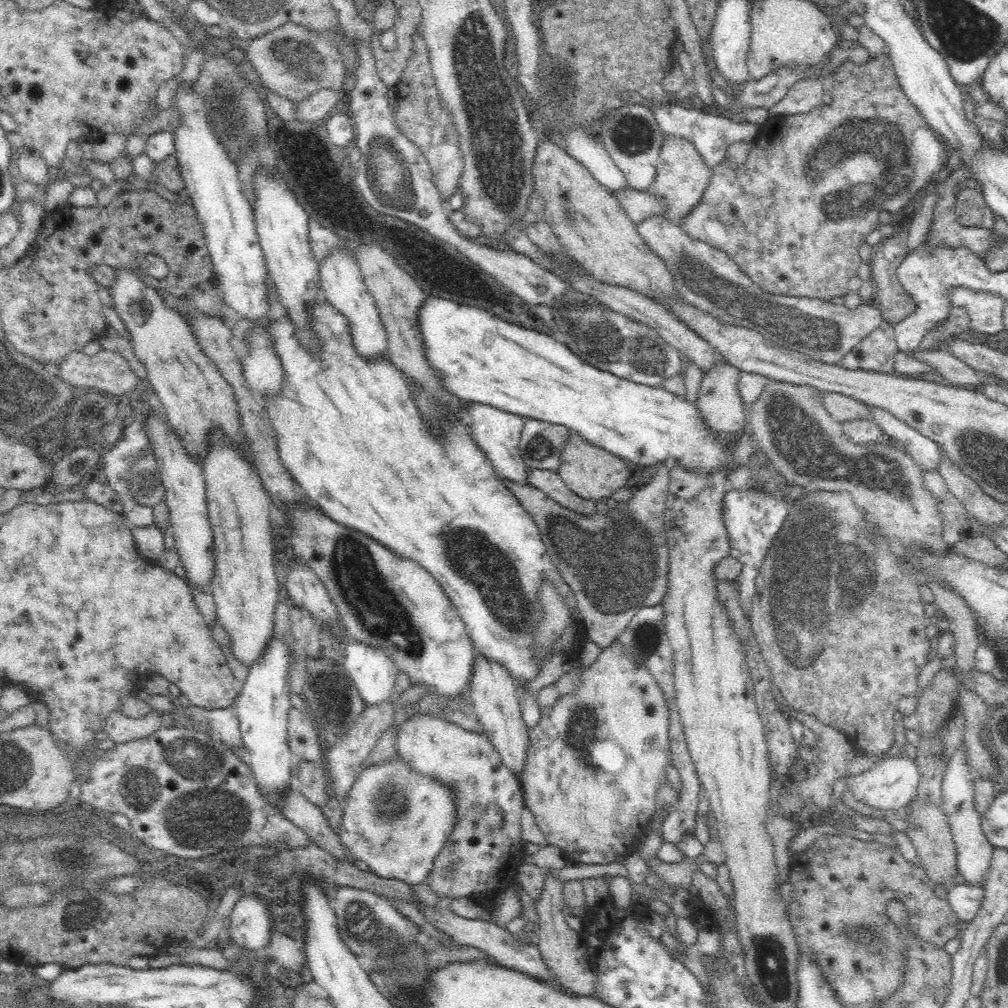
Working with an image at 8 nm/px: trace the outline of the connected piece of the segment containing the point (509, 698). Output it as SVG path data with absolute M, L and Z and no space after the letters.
M476 655L468 688L472 697L472 708L482 724L483 732L498 751L504 766L517 779L522 778L526 766L526 752L530 746L530 729L522 717L518 683L499 662Z

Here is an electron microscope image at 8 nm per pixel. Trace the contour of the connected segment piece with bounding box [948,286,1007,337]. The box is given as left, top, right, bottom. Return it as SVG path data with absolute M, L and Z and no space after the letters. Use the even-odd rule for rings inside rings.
M958 286L948 290L948 297L953 305L964 307L968 312L970 331L981 333L983 337L996 335L1005 328L1002 313L1007 303L1001 296Z

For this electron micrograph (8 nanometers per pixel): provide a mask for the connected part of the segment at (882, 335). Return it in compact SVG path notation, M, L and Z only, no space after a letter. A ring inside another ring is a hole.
M883 320L867 338L844 356L841 365L849 370L895 374L894 363L898 353L894 325Z

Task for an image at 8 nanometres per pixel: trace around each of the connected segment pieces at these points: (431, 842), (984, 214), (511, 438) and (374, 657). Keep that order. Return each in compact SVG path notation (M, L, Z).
M397 756L390 757L382 764L359 769L356 782L342 807L343 818L338 834L344 851L376 876L401 881L410 887L420 885L427 879L436 856L456 826L456 808L448 788L437 780L419 776L417 772L400 772L400 758Z
M974 179L960 182L955 204L955 219L965 227L982 227L993 230L996 224L994 211L986 204L980 184Z
M472 404L466 412L469 434L480 447L480 450L490 459L495 473L503 480L520 485L529 485L528 472L522 455L520 455L520 440L526 422L525 418L516 414L509 414L486 404Z
M349 642L345 648L344 668L363 703L378 706L395 697L394 684L399 670L381 648L363 642Z

